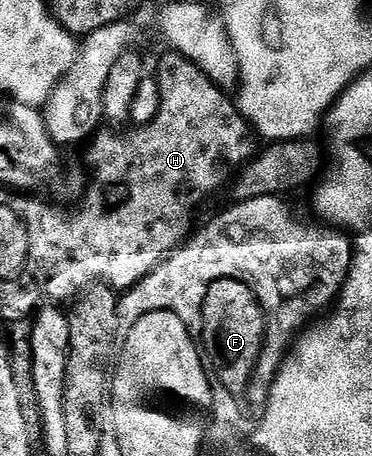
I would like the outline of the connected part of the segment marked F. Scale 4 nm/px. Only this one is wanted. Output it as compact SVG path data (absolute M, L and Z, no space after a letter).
M221 279L211 284L206 291L202 315L201 333L207 344L206 355L212 360L216 374L223 386L233 397L241 398L247 388L247 382L255 366L260 363L264 349L265 313L252 290L234 279Z

